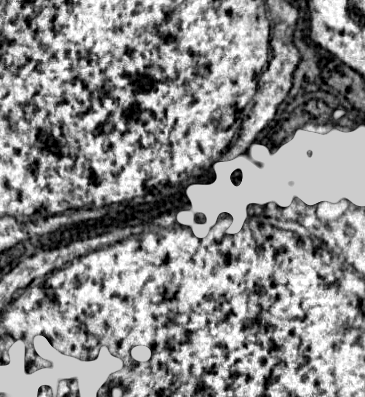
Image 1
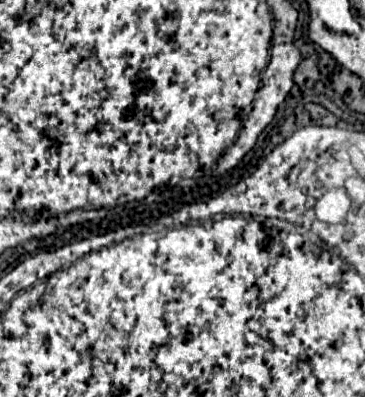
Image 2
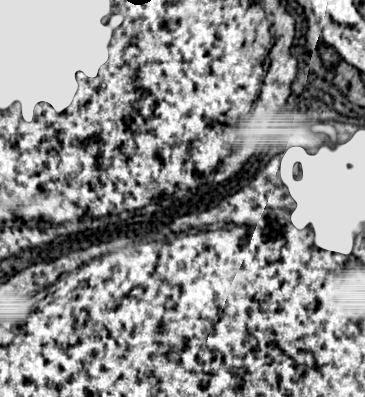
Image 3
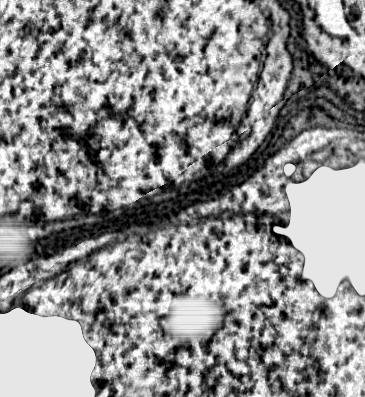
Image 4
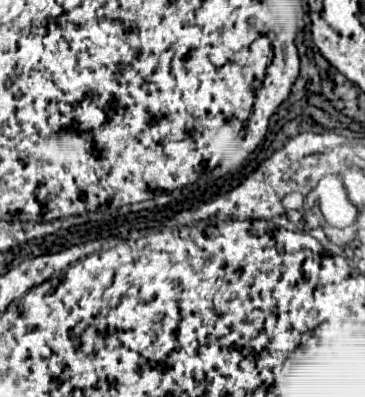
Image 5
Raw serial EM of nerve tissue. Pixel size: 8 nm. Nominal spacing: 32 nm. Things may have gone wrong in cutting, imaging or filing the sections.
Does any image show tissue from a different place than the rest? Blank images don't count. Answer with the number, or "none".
none

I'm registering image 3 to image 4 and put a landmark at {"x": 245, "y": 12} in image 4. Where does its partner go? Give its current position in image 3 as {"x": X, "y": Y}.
{"x": 250, "y": 17}

